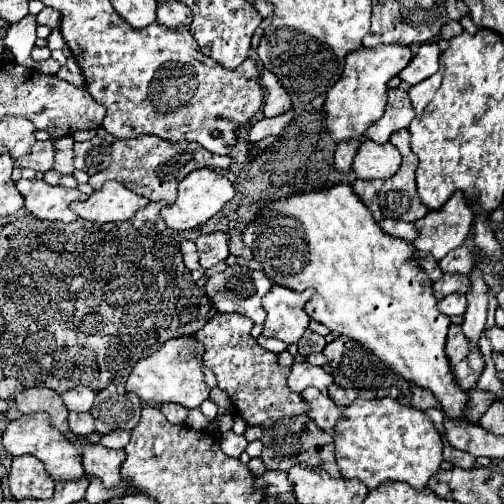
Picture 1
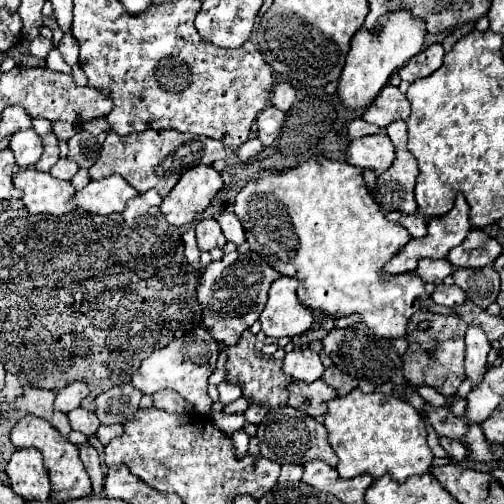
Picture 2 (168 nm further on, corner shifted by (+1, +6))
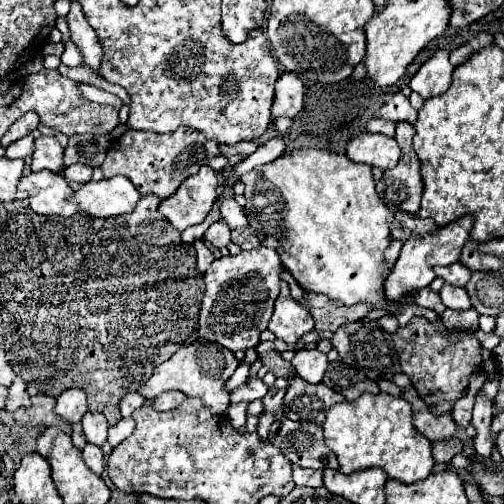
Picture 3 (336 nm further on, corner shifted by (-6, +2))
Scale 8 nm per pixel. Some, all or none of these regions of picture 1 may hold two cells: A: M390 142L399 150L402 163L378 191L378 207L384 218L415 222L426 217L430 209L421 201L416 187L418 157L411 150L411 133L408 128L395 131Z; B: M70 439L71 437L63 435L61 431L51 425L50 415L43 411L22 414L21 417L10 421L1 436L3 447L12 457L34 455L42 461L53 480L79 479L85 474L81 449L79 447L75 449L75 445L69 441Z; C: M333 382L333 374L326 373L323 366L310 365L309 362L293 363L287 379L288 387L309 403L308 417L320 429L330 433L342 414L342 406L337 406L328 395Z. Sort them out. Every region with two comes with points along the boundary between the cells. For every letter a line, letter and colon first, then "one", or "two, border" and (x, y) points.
A: one
B: one
C: two, border (327, 392), (314, 386), (309, 386), (300, 393)

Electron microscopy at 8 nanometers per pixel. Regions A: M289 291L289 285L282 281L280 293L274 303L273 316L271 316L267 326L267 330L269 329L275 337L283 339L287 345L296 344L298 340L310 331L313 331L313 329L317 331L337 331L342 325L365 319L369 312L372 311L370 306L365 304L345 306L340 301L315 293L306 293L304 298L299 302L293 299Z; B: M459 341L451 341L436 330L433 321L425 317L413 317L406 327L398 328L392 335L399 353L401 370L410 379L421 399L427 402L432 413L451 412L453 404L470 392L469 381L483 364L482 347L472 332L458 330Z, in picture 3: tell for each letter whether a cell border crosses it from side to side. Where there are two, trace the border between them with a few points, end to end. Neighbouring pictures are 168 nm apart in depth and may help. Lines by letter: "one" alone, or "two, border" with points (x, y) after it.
A: two, border (301, 301), (312, 316), (314, 328)
B: one

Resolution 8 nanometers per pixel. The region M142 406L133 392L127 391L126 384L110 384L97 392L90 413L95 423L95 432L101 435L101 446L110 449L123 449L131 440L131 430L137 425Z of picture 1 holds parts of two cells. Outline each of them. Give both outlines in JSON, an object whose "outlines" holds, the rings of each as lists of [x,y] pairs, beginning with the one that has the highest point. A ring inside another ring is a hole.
{"outlines":[[[[110,384],[97,392],[90,413],[95,423],[95,432],[103,436],[116,429],[132,430],[139,422],[142,406],[140,399],[133,392],[127,391],[126,384]]],[[[116,429],[101,436],[101,439],[98,441],[101,446],[107,447],[110,449],[123,449],[129,444],[131,440],[131,430],[127,429]]]]}

